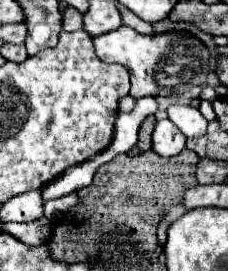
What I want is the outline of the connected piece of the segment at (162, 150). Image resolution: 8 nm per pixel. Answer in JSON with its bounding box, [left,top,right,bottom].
[153,121,187,157]

